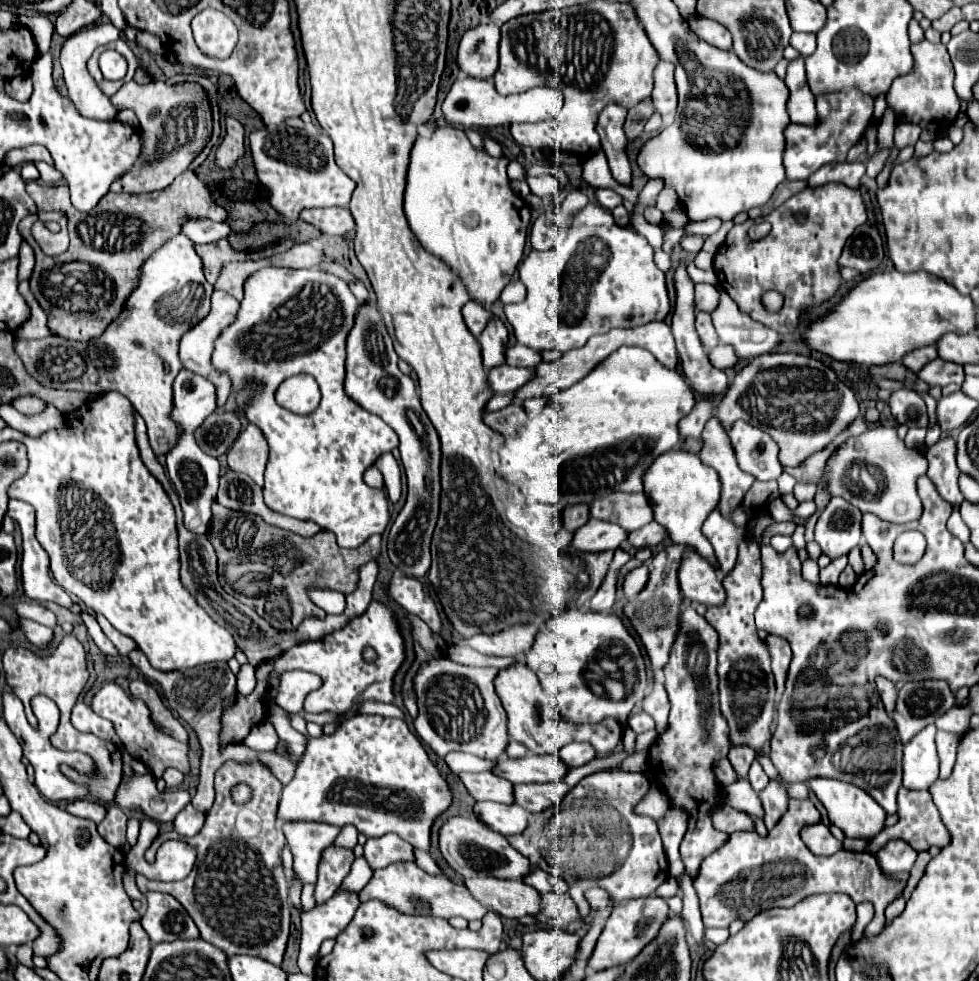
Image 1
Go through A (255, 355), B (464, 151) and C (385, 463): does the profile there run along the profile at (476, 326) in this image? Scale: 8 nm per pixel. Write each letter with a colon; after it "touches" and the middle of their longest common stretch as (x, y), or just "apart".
A: apart
B: touches (476, 301)
C: apart

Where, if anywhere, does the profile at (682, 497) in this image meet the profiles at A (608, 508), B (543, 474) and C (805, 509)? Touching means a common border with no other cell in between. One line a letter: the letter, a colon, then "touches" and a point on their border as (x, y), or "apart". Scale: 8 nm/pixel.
A: touches (651, 504)
B: touches (652, 464)
C: apart

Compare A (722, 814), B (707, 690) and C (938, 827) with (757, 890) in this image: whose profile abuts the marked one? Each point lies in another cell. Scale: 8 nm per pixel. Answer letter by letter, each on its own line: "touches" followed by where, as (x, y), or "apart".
A: touches (743, 830)
B: touches (714, 850)
C: touches (869, 853)

